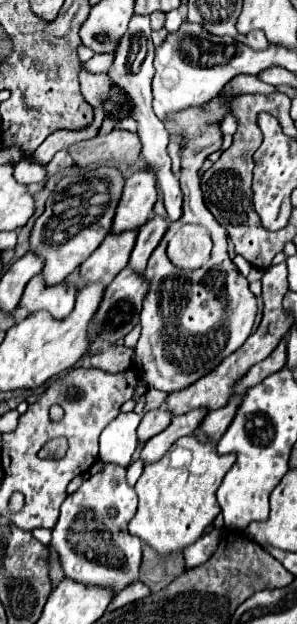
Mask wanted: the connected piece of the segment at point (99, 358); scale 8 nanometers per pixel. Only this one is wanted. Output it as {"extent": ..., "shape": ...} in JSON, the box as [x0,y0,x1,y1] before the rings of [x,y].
{"extent":[91,346,133,372],"shape":[[[111,346],[91,356],[91,366],[105,372],[123,372],[133,364],[133,350],[127,346]]]}

